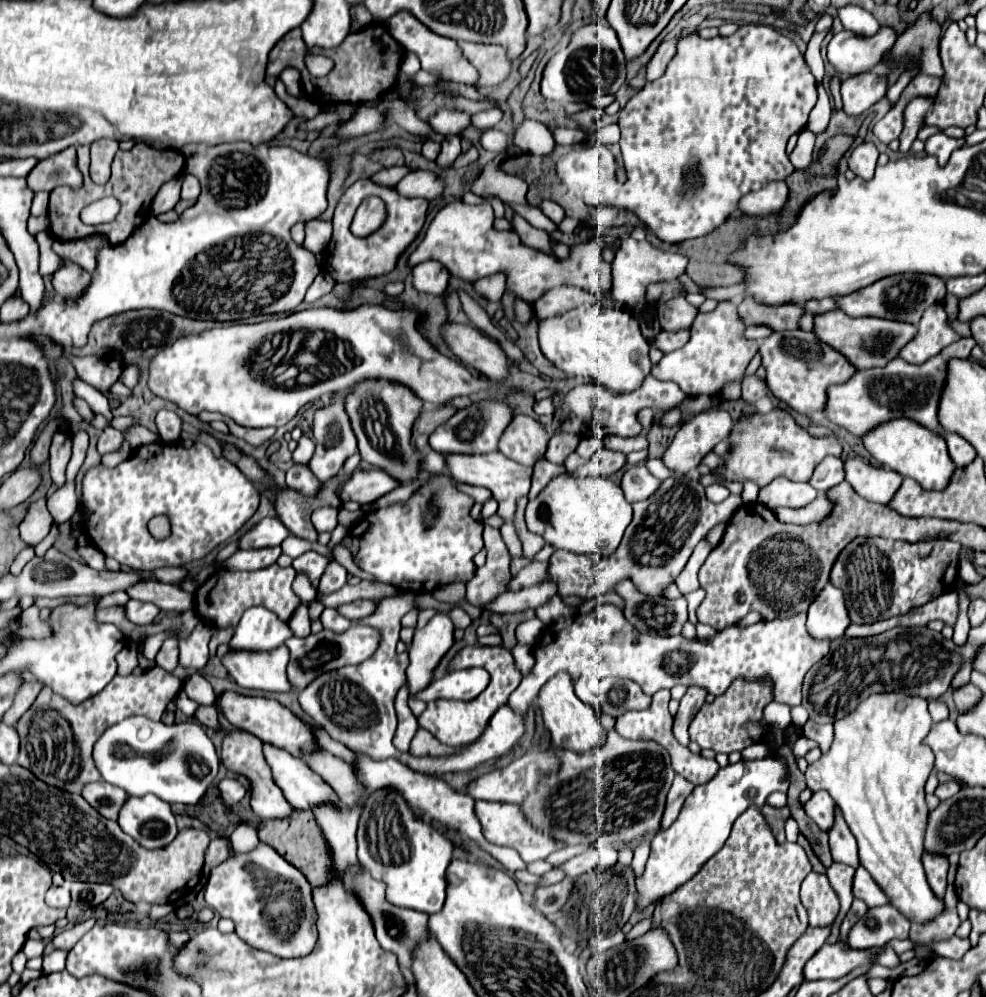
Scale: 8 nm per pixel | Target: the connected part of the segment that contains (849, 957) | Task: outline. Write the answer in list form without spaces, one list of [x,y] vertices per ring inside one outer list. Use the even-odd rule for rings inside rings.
[[[910,939],[906,941],[890,941],[884,947],[872,947],[868,951],[864,949],[852,949],[846,941],[836,941],[836,943],[826,943],[820,953],[816,953],[804,967],[804,977],[808,981],[814,979],[840,979],[844,975],[848,975],[850,971],[858,969],[858,967],[866,967],[866,965],[874,965],[878,953],[882,953],[884,949],[892,947],[896,951],[896,955],[908,951],[914,947],[914,943]]]

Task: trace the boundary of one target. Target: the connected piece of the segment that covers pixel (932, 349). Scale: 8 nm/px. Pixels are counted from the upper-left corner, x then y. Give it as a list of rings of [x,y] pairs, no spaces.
[[[936,303],[924,311],[924,329],[918,331],[918,335],[900,349],[900,357],[910,363],[922,363],[930,357],[938,355],[944,347],[958,341],[960,335],[954,333],[952,327],[948,327],[946,309],[942,303]]]

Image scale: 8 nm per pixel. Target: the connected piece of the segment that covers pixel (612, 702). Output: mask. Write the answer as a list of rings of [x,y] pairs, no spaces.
[[[616,679],[616,681],[610,681],[610,691],[606,695],[602,711],[612,717],[620,717],[626,711],[648,709],[650,703],[652,703],[652,697],[646,695],[634,681]]]

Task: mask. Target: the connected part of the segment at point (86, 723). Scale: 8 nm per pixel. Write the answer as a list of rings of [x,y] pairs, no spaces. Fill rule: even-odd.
[[[156,665],[142,675],[116,675],[96,697],[90,697],[80,705],[74,705],[68,699],[52,693],[52,689],[44,687],[36,703],[16,725],[20,735],[18,763],[30,769],[40,781],[80,795],[80,789],[84,789],[84,785],[102,779],[92,761],[92,747],[100,739],[100,733],[104,733],[108,725],[120,723],[122,719],[132,715],[160,721],[168,703],[174,701],[182,691],[182,683],[182,679],[166,673]]]

